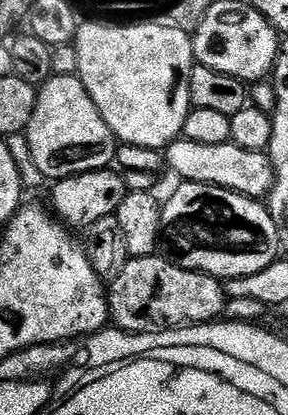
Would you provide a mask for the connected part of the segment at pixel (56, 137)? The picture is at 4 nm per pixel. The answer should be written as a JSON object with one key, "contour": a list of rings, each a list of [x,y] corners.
{"contour":[[[72,73],[59,74],[46,79],[37,91],[37,107],[27,129],[34,168],[52,180],[110,169],[119,149],[117,138],[103,120],[80,77]]]}

